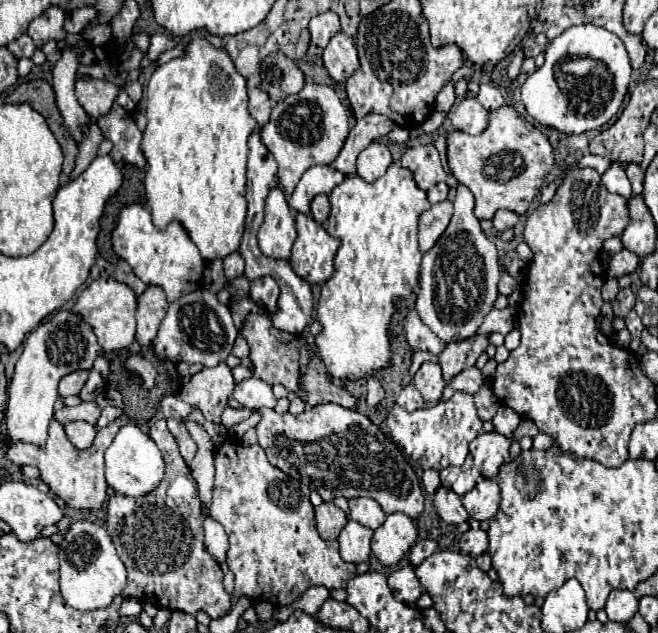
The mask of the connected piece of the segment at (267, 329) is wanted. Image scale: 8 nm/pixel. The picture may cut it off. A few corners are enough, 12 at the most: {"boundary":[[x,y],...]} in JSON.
{"boundary":[[250,312],[240,334],[254,376],[296,392],[304,338]]}

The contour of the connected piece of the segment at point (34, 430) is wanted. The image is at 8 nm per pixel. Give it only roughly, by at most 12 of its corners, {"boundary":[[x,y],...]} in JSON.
{"boundary":[[74,312],[24,342],[8,386],[12,444],[44,444],[62,376],[100,352]]}

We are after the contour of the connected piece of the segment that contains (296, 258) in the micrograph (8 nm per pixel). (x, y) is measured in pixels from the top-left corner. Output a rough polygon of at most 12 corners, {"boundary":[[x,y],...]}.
{"boundary":[[296,214],[290,266],[310,284],[334,272],[340,246],[322,224]]}

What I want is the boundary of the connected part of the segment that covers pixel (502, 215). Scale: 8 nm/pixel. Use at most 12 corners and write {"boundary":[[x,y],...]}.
{"boundary":[[498,210],[492,218],[494,228],[500,232],[514,228],[520,220],[510,210]]}

